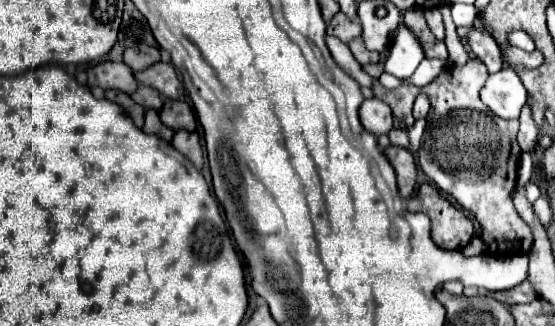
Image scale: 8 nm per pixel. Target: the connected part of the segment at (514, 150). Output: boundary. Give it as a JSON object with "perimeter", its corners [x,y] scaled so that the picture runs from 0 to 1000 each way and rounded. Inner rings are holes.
{"perimeter":[[[847,178],[832,209],[804,202],[771,264],[746,264],[735,245],[710,276],[692,270],[677,239],[670,282],[677,301],[703,319],[710,356],[735,387],[735,307],[746,307],[753,288],[768,288],[775,307],[775,344],[768,362],[768,399],[753,460],[753,497],[764,534],[786,558],[796,589],[811,589],[822,620],[858,663],[872,693],[868,736],[879,755],[886,785],[923,785],[951,779],[959,761],[959,706],[937,669],[923,626],[923,583],[930,571],[930,515],[937,491],[937,448],[930,436],[933,368],[905,368],[890,356],[865,307],[861,282],[879,239],[872,190]],[[926,491],[926,503],[923,503]],[[876,521],[876,546],[872,546]]]}

